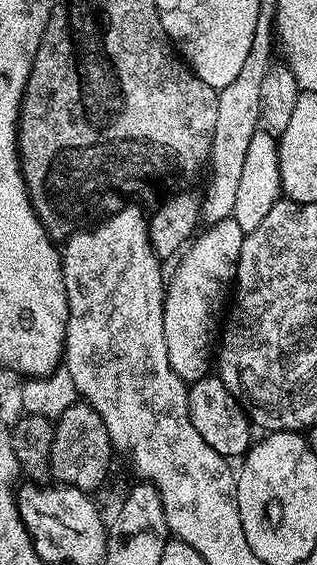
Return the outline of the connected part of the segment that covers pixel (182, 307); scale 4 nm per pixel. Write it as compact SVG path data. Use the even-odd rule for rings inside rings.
M232 218L225 221L217 221L210 224L206 229L200 230L192 238L189 246L178 256L174 264L175 272L170 272L165 283L165 294L163 297L163 332L167 342L169 353L169 365L177 377L190 385L198 379L208 375L210 365L213 363L213 339L211 343L211 330L215 327L215 311L219 311L229 299L229 292L232 290L237 273L237 265L241 257L241 245L243 244L244 232L237 221Z

